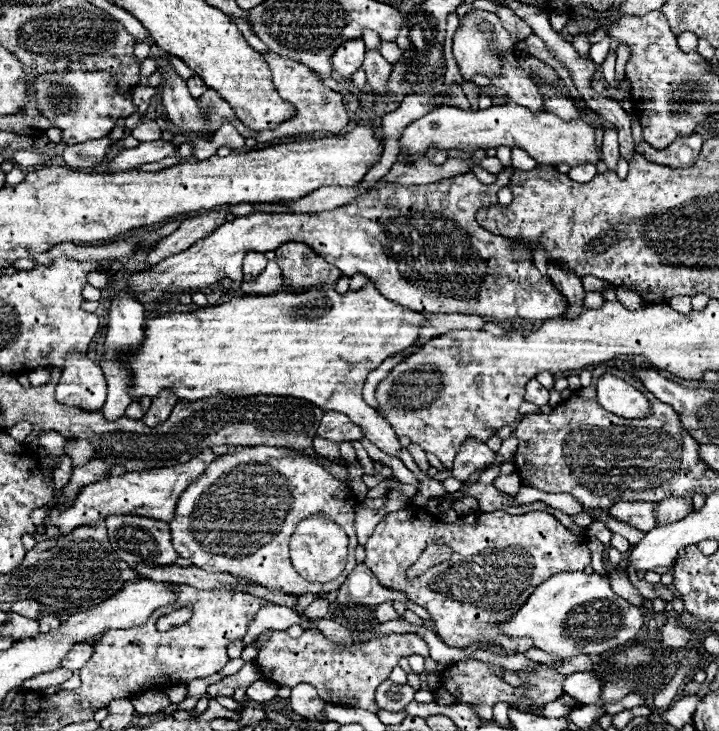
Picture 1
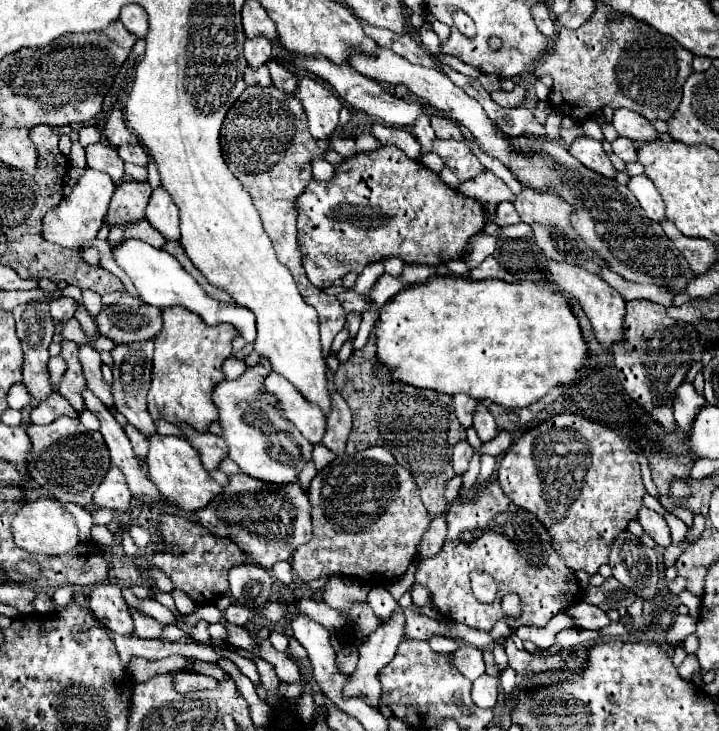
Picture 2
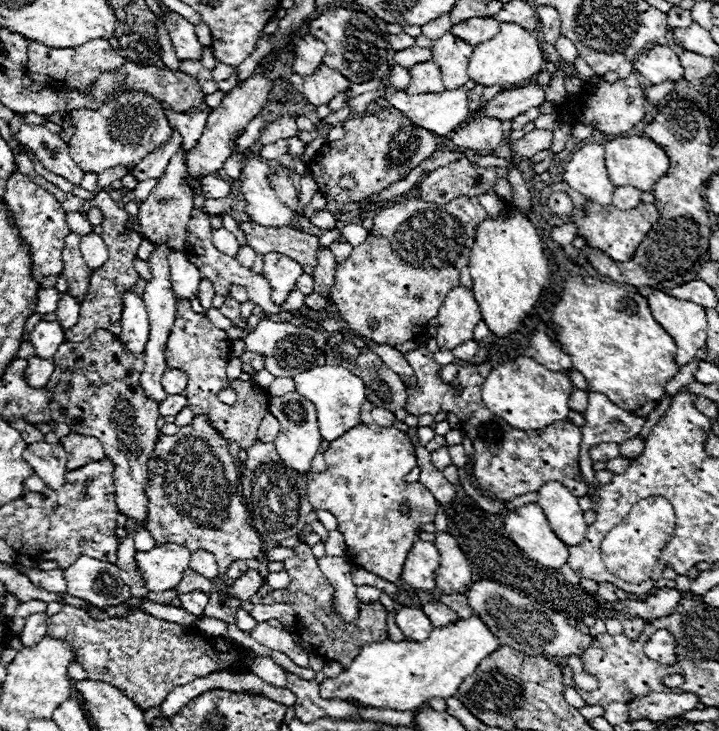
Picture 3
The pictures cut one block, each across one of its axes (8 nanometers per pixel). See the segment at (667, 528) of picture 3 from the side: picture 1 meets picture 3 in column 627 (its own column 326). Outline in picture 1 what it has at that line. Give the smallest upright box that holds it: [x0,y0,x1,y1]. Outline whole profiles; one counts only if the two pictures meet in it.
[290,516,348,582]

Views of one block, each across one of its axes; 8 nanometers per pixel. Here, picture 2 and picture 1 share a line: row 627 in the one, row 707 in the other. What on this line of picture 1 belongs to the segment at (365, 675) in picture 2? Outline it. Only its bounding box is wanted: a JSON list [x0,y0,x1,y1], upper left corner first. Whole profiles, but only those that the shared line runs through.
[376,680,414,712]

